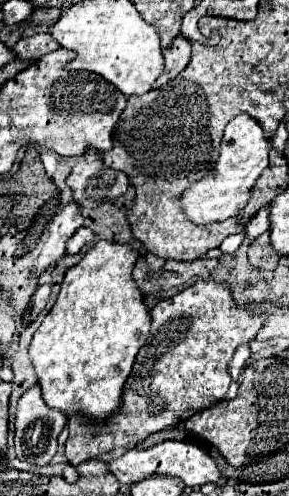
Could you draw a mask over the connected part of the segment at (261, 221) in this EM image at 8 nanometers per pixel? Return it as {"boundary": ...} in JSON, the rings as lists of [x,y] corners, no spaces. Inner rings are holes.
{"boundary":[[[265,205],[263,209],[259,209],[247,223],[247,233],[249,233],[249,239],[253,241],[255,237],[259,237],[261,233],[265,233],[269,229],[269,205]]]}

